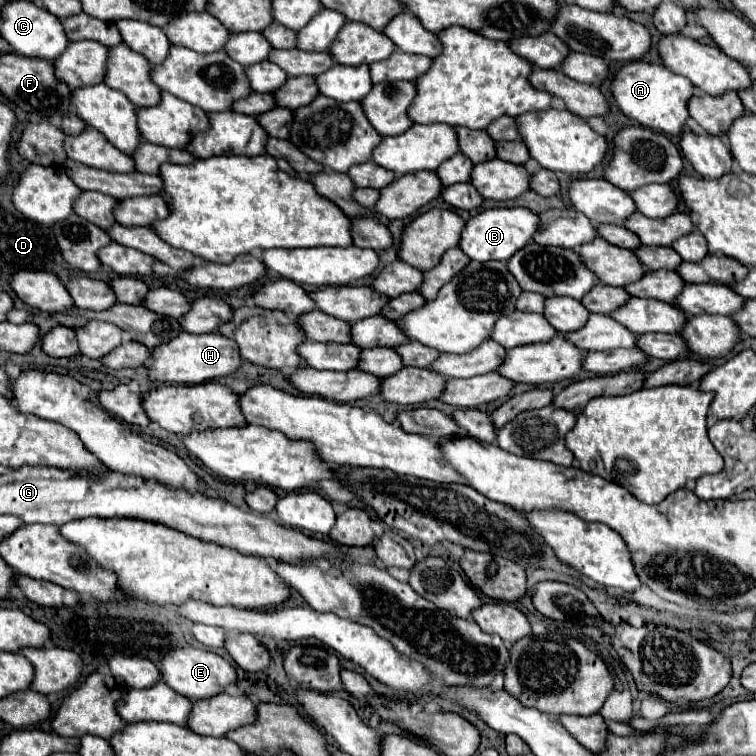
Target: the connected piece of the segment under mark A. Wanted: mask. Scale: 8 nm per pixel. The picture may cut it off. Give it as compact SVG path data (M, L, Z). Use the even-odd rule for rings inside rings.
M633 61L617 73L611 89L619 109L643 127L651 127L667 135L681 135L685 131L685 121L689 119L687 105L693 97L693 83L687 77L673 73L663 65Z

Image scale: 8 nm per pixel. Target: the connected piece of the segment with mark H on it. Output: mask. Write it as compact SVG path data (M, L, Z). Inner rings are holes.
M217 331L209 333L209 335L181 333L181 337L175 337L173 341L155 347L151 357L153 357L151 379L163 381L163 383L185 383L185 385L227 377L233 371L237 371L243 363L237 343L229 337L223 337Z

